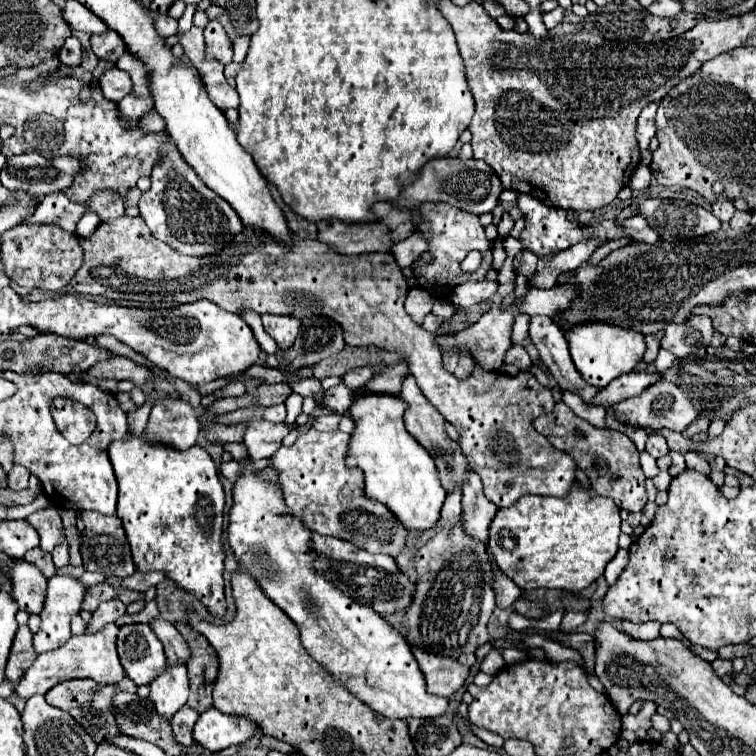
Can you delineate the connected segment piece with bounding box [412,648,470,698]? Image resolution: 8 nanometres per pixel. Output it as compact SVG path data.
M412 648L412 652L420 664L420 670L424 672L430 694L448 698L464 686L468 674L470 674L468 666L464 666L458 660L448 658L448 656L420 652L418 648Z

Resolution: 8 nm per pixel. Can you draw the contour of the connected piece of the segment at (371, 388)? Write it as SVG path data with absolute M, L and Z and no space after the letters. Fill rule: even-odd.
M400 360L398 364L388 366L380 374L376 374L362 388L362 392L366 392L366 394L392 394L392 396L396 396L400 392L400 384L402 384L404 372L408 372L408 364L404 360Z

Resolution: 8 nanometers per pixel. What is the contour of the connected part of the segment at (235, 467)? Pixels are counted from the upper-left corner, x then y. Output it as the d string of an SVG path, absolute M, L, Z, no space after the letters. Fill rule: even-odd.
M226 462L226 464L222 464L222 468L220 468L220 472L222 472L222 476L224 478L228 478L232 484L236 482L236 478L238 476L242 476L242 468L240 468L240 462Z

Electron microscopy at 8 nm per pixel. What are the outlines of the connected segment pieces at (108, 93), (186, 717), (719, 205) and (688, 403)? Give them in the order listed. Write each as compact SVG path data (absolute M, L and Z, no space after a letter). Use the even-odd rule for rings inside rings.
M112 68L112 70L106 70L102 74L102 78L98 80L98 86L100 90L104 92L104 96L112 102L118 102L122 100L126 94L130 94L132 90L132 80L126 72L118 70L118 68Z
M182 706L180 712L176 712L176 716L170 720L172 722L172 732L176 736L176 740L184 746L194 746L196 740L192 738L192 728L196 724L196 718L198 718L198 712L188 708L188 706Z
M718 200L712 204L712 214L720 220L720 222L728 222L734 214L734 204L730 200Z
M660 380L658 384L652 384L652 388L646 388L640 396L622 400L616 404L618 416L622 414L624 422L630 426L640 426L640 428L672 428L678 432L684 432L696 418L698 418L698 406L694 404L692 398L684 390L680 390L678 384Z

